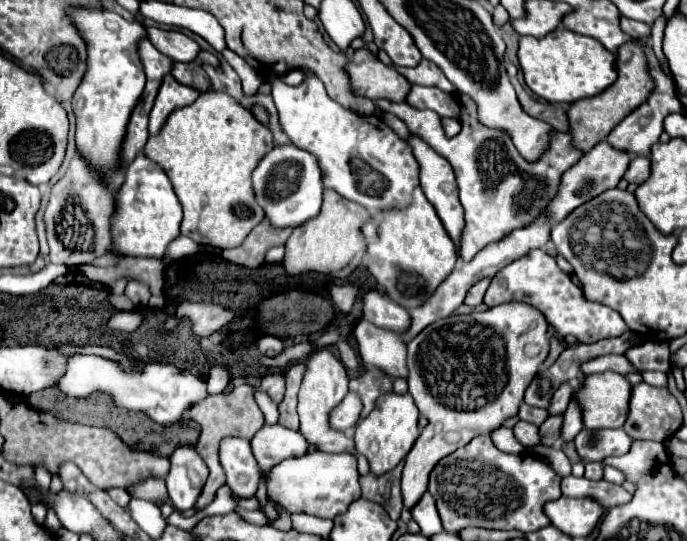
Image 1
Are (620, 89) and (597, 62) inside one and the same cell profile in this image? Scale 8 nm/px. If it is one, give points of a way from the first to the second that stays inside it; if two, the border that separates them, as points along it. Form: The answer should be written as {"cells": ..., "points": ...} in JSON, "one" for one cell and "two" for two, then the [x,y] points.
{"cells":"two","points":[[570,105],[580,99],[599,95],[616,81],[618,72],[615,54]]}

